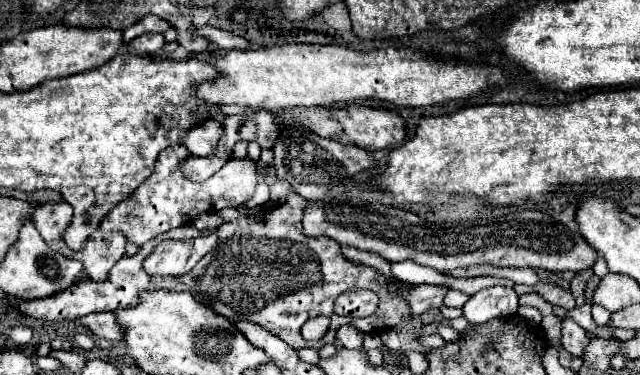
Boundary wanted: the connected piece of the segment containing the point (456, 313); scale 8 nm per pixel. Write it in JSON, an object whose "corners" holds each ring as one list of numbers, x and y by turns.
{"corners":[[416,285,408,295,408,303,412,307,412,316,422,315,428,309,438,308,447,319,455,319,462,316,462,309,448,308,442,303,446,297,448,287,446,285]]}

